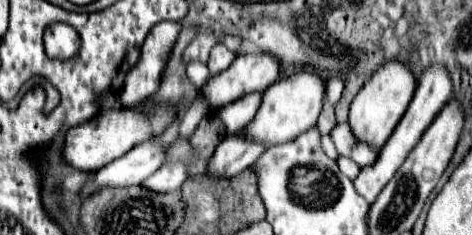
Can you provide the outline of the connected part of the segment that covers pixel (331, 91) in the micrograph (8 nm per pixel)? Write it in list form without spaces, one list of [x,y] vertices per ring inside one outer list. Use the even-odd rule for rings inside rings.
[[[342,77],[328,79],[328,81],[326,81],[326,101],[330,101],[330,103],[334,105],[334,103],[340,99],[342,89],[344,89],[344,79],[342,79]]]

